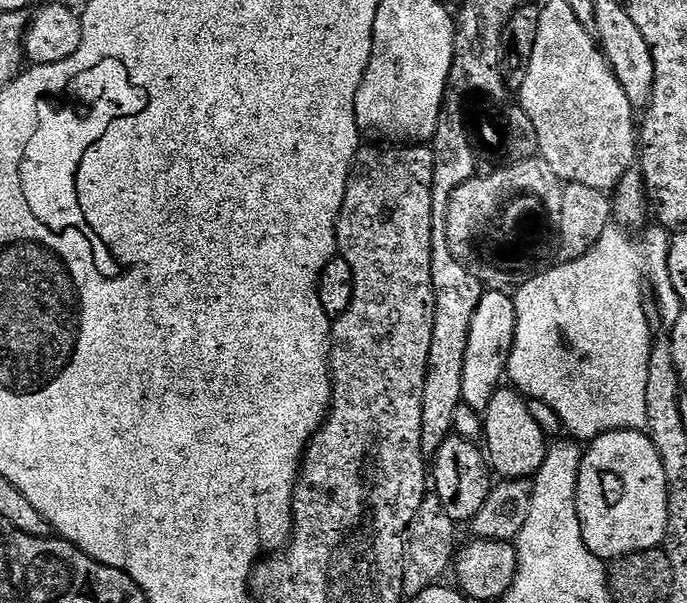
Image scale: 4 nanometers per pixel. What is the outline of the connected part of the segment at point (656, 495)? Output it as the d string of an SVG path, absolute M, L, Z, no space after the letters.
M622 428L618 432L602 434L587 445L576 483L576 509L582 512L580 522L586 522L586 518L600 518L600 522L604 522L600 524L602 534L590 534L586 528L586 534L580 534L579 539L606 538L604 546L591 544L587 549L591 555L605 562L661 547L667 534L669 499L670 483L663 460L647 431Z

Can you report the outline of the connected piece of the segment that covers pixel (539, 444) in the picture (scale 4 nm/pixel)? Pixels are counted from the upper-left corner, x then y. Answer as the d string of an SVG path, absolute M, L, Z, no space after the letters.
M501 387L490 398L488 409L482 413L482 417L483 439L488 440L486 456L493 473L506 480L535 477L542 462L546 462L550 440L538 426L538 422L534 422L534 414L530 414L528 409L528 400L511 387Z

